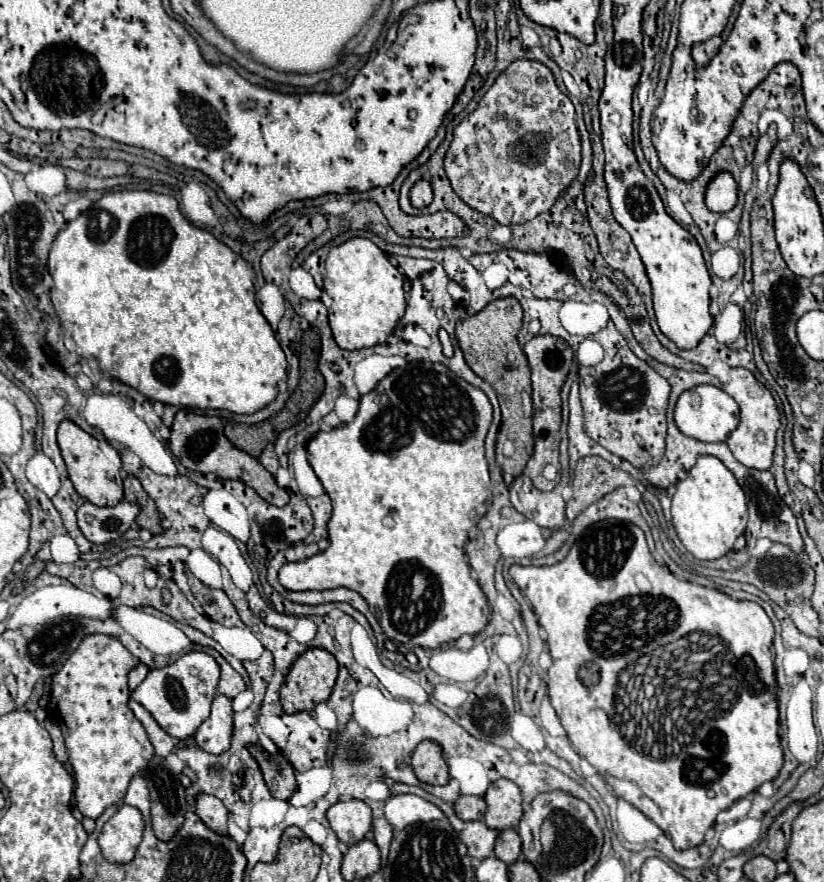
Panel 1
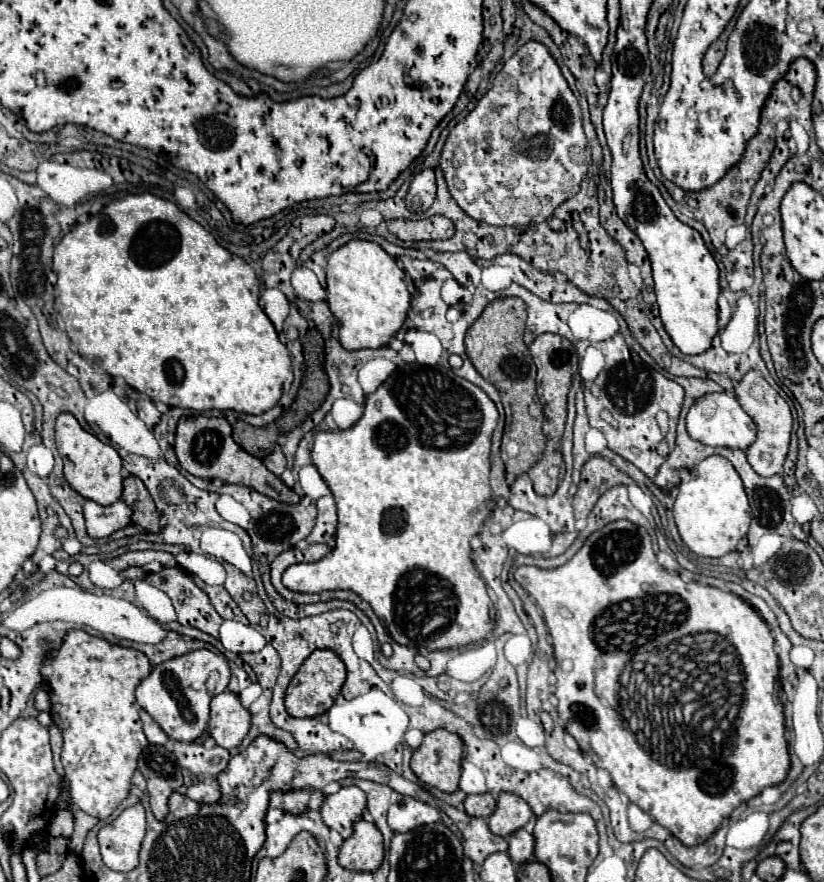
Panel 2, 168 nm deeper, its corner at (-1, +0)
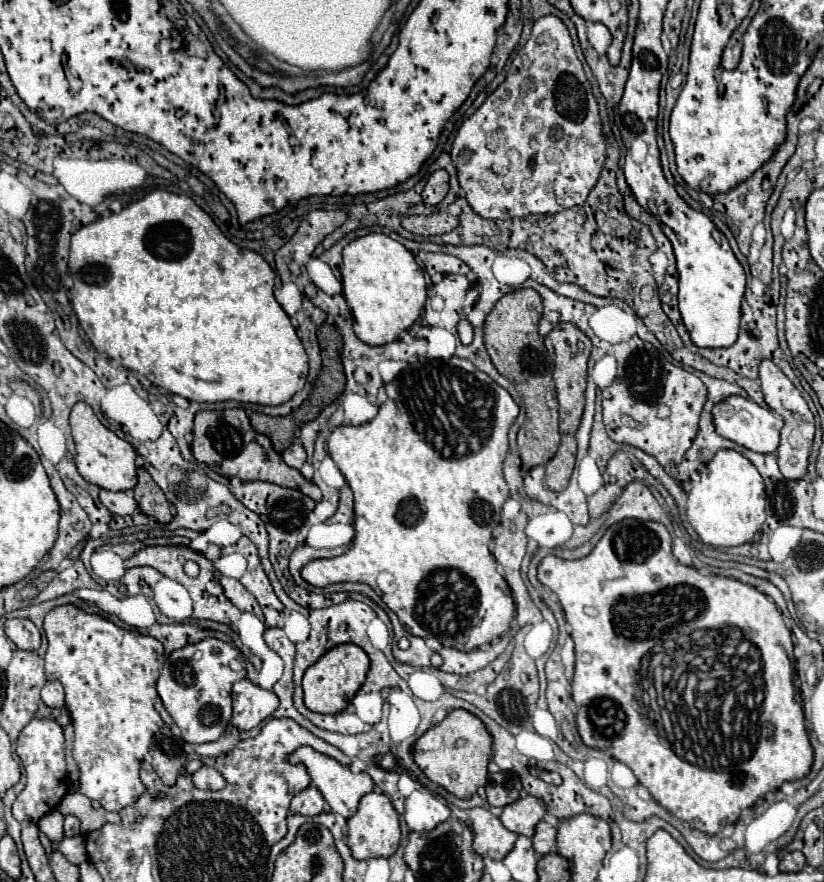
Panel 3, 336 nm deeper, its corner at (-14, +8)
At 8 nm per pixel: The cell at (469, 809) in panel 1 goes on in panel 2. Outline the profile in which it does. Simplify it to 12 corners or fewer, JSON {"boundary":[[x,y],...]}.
{"boundary":[[492,794],[466,796],[468,816],[488,818],[496,808]]}

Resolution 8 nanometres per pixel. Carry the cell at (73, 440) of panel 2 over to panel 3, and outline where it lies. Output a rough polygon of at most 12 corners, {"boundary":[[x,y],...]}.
{"boundary":[[89,404],[71,410],[75,464],[87,482],[135,488],[137,452]]}

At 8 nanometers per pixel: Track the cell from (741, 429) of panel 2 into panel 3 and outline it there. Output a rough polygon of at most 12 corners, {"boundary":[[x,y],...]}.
{"boundary":[[749,398],[713,408],[723,438],[775,454],[783,418]]}

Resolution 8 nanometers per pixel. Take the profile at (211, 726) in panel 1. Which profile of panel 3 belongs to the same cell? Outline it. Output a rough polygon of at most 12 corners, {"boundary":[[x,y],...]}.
{"boundary":[[233,684],[231,722],[251,730],[279,708],[273,690]]}

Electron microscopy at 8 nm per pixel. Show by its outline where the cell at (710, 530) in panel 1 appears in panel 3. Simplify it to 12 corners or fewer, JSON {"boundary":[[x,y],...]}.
{"boundary":[[735,450],[693,482],[687,520],[717,548],[751,542],[765,484]]}

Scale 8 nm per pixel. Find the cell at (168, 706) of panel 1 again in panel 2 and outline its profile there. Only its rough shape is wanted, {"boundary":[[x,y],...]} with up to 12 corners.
{"boundary":[[194,650],[154,666],[138,684],[136,700],[180,742],[208,724],[206,680],[220,674],[224,656]]}

